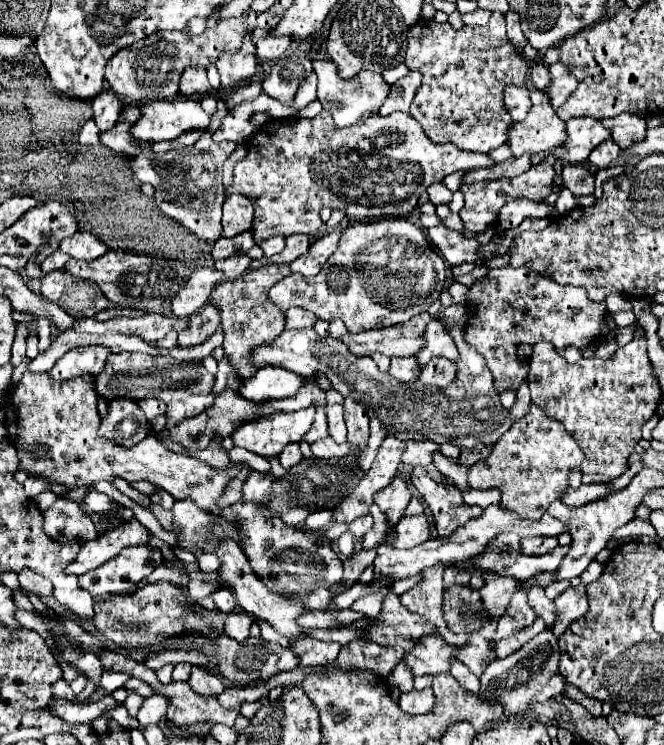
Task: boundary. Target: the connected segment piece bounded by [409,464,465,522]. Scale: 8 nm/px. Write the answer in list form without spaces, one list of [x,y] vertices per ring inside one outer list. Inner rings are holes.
[[[433,464],[426,466],[425,470],[413,468],[409,472],[409,482],[417,488],[417,492],[421,494],[423,502],[427,504],[427,508],[431,510],[431,514],[437,522],[443,516],[445,504],[449,504],[453,510],[463,508],[463,504],[465,504],[459,488],[447,486],[442,474]]]

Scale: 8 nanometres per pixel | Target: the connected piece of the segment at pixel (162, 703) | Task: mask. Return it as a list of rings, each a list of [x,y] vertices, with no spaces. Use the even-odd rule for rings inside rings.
[[[153,694],[147,698],[147,702],[143,704],[143,708],[137,712],[137,720],[141,726],[147,724],[159,724],[165,718],[167,706],[169,706],[169,698],[161,696],[161,694]]]

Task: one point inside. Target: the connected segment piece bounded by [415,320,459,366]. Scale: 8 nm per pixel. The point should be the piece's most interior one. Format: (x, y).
(437, 342)

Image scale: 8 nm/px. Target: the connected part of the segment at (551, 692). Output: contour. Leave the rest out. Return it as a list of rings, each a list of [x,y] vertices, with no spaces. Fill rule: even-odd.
[[[545,630],[537,634],[527,646],[517,650],[515,654],[503,658],[503,660],[493,660],[483,676],[479,678],[481,688],[479,688],[479,700],[489,702],[489,704],[501,704],[505,716],[517,716],[529,712],[531,704],[535,702],[547,702],[555,698],[557,694],[563,694],[565,680],[559,674],[557,668],[559,662],[559,646],[557,638],[551,634],[551,630]]]

